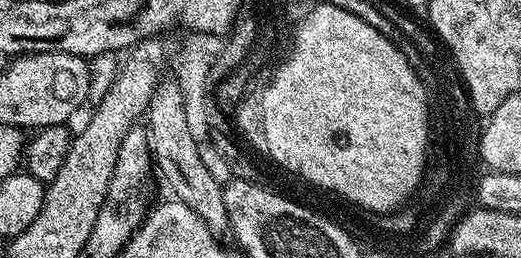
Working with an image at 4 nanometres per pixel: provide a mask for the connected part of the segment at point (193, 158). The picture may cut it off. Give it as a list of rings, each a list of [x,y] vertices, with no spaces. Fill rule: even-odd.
[[[165,78],[157,85],[147,113],[149,150],[153,154],[156,171],[161,171],[162,178],[169,183],[169,188],[173,191],[170,193],[187,206],[191,206],[191,210],[199,214],[207,230],[221,238],[229,232],[227,206],[223,202],[223,185],[215,182],[215,177],[208,172],[207,166],[203,166],[203,158],[199,158],[199,140],[188,130],[184,98],[176,79]]]

